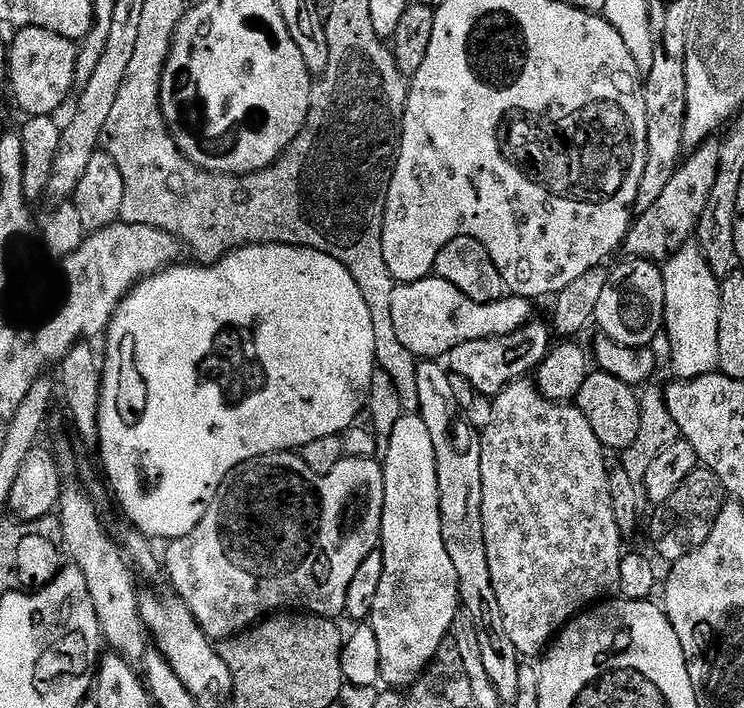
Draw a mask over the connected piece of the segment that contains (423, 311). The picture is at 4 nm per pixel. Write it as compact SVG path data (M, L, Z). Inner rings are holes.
M435 274L418 282L396 284L390 294L394 334L417 358L444 358L454 346L462 346L462 342L508 336L533 319L532 304L531 299L511 294L503 300L479 304L466 298L458 286L450 286L450 282Z

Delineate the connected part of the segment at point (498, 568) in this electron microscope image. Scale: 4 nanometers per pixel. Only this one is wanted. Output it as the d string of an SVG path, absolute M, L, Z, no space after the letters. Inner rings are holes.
M525 378L522 380L515 380L510 386L506 386L499 394L491 401L492 413L488 416L488 425L482 428L482 435L480 438L480 445L482 446L482 526L486 534L486 558L490 562L490 578L494 582L494 594L498 594L498 607L502 609L502 623L506 626L506 634L510 634L510 642L514 642L514 646L519 650L521 657L528 658L528 656L539 657L551 645L552 641L556 639L561 628L567 625L568 621L573 616L580 615L581 612L593 607L597 602L603 601L609 595L608 591L615 589L620 583L620 558L622 549L622 537L618 530L618 522L614 518L614 506L610 498L610 486L608 485L608 477L610 475L610 464L604 461L606 450L598 442L598 438L594 434L594 430L590 430L590 422L586 422L586 414L582 414L582 410L573 406L568 402L557 402L554 400L547 400L540 389L536 387L531 379Z

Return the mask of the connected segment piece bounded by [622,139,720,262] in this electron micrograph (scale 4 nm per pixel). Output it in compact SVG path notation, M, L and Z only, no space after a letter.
M715 139L707 140L700 147L691 149L677 168L674 178L670 178L666 190L662 190L662 198L658 198L658 202L654 202L650 210L639 213L633 219L622 245L623 251L628 251L625 253L629 257L638 260L663 262L682 250L697 235L702 210L706 210L706 202L710 202L714 178L718 178L719 161L720 146Z

